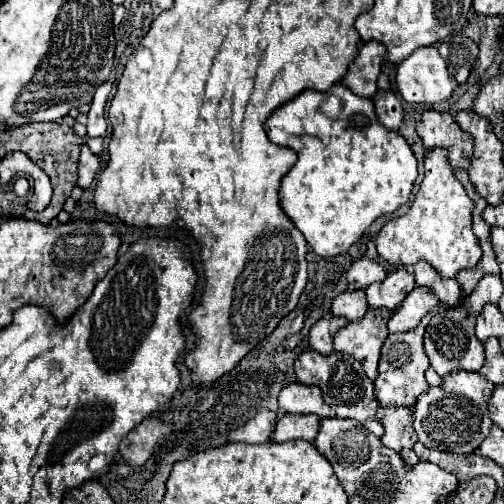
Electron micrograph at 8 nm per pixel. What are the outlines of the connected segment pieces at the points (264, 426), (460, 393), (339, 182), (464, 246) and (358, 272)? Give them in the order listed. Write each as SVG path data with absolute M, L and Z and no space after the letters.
M262 411L256 417L252 417L244 427L232 431L228 435L228 441L236 443L266 443L272 437L272 427L276 423L276 413L272 411Z
M454 371L444 377L440 387L430 387L428 395L422 395L416 401L414 413L414 429L418 439L428 449L440 451L458 451L458 453L472 453L484 441L492 427L492 419L488 417L488 401L492 397L494 385L488 383L478 373L470 371Z
M342 83L332 85L328 91L304 89L268 117L266 133L272 137L272 143L286 145L298 153L298 161L282 179L280 203L286 215L302 231L312 251L320 257L346 253L376 217L396 211L412 193L418 175L418 161L410 145L400 133L388 131L376 119L372 99L352 95L352 91Z
M432 149L426 153L426 175L414 203L402 217L388 221L376 237L378 255L388 263L408 267L424 259L444 279L456 277L462 269L474 269L482 257L478 239L472 233L474 203L466 195L462 183L456 181L446 155L444 149Z
M358 259L348 269L348 289L366 289L386 277L386 271L372 259Z

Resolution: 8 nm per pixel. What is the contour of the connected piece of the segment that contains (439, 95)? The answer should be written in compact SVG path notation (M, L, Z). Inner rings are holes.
M420 47L408 59L404 59L398 65L396 85L398 85L398 91L404 101L416 103L416 105L428 105L428 107L432 107L436 103L444 103L458 89L458 81L450 75L446 61L440 57L436 47Z

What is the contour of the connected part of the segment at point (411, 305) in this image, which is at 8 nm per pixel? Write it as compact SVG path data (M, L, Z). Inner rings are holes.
M416 287L412 293L406 295L406 299L396 307L388 321L388 331L390 333L402 333L418 327L420 319L428 315L432 309L436 309L440 301L436 295L432 295L426 287Z

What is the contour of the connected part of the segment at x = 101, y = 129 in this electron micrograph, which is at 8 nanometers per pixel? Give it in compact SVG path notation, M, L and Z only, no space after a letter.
M106 81L104 85L100 85L96 89L96 95L94 95L90 111L88 111L88 125L86 125L88 137L106 135L108 123L106 123L106 117L104 117L104 107L106 107L106 101L108 101L108 95L110 95L110 87L112 87L112 83Z

